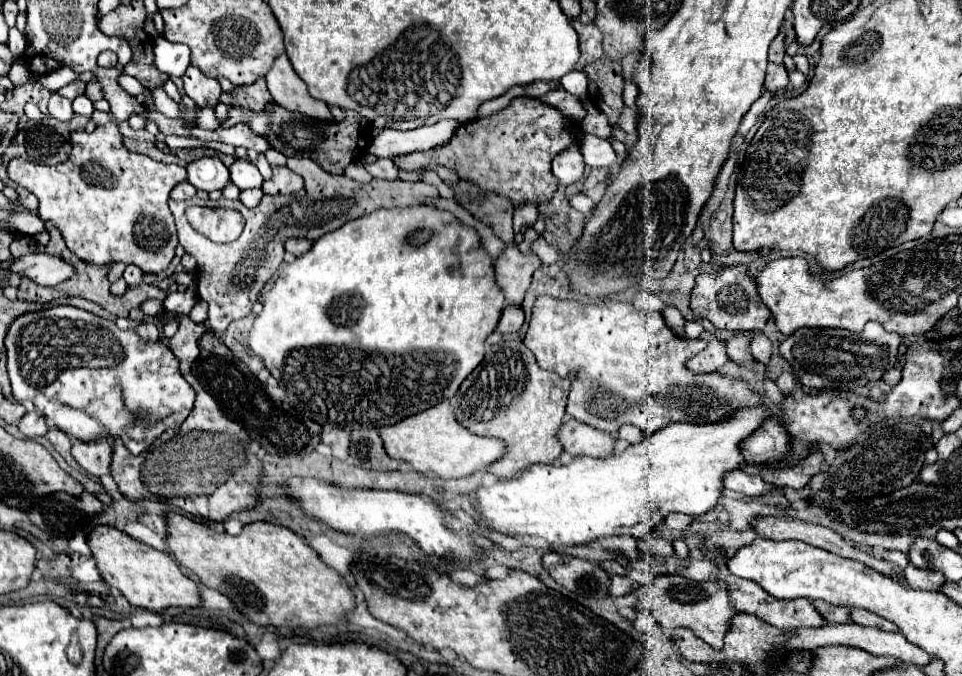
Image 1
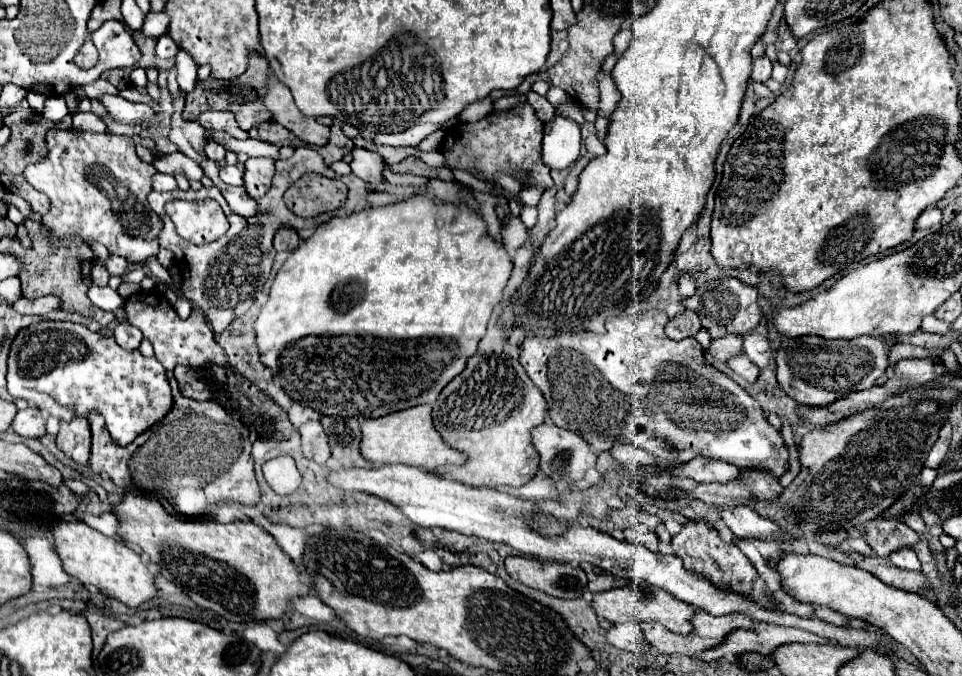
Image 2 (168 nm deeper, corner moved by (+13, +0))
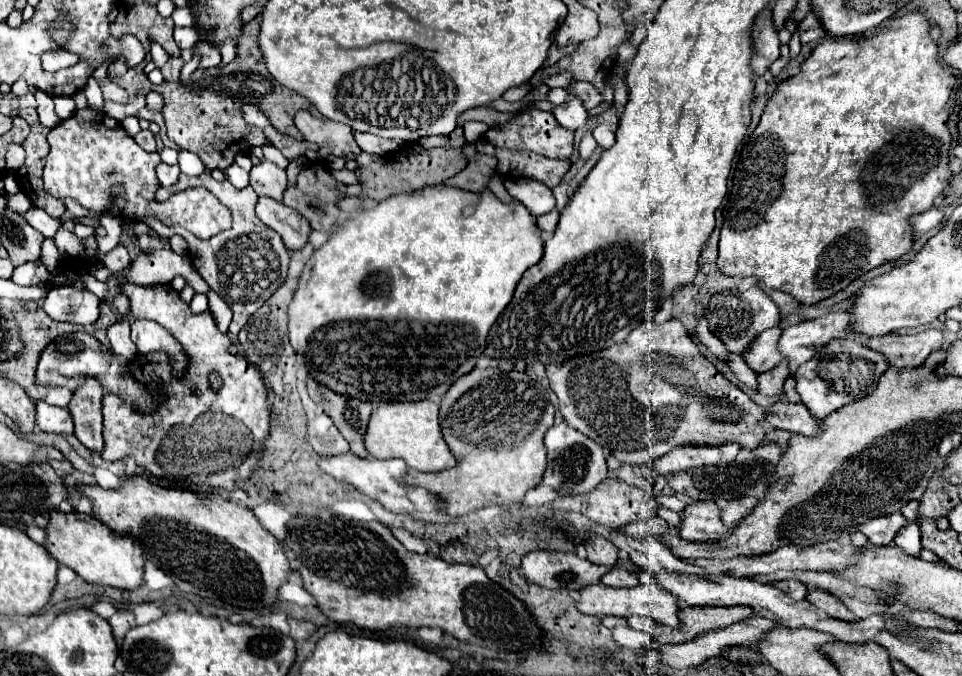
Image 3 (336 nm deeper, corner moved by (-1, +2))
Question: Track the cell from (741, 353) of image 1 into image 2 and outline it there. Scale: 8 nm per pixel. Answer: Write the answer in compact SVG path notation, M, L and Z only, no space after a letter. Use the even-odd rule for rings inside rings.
M740 354L740 358L734 356L734 358L728 362L728 366L730 366L736 374L740 374L746 382L756 382L756 378L758 378L758 374L760 374L760 368L754 366L754 364L746 358L746 354Z

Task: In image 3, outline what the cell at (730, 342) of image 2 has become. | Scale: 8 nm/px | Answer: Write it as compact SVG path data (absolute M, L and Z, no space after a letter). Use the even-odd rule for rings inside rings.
M778 326L762 332L750 344L750 348L744 350L742 358L756 374L766 372L766 370L770 370L782 362L782 356L778 356L778 350L774 348L774 340L778 340L778 332L782 332Z

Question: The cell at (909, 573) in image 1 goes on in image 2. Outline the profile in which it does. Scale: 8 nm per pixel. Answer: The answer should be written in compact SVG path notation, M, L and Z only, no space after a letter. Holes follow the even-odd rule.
M900 550L896 554L892 554L890 562L902 570L912 570L912 572L920 572L920 562L916 558L914 550Z

